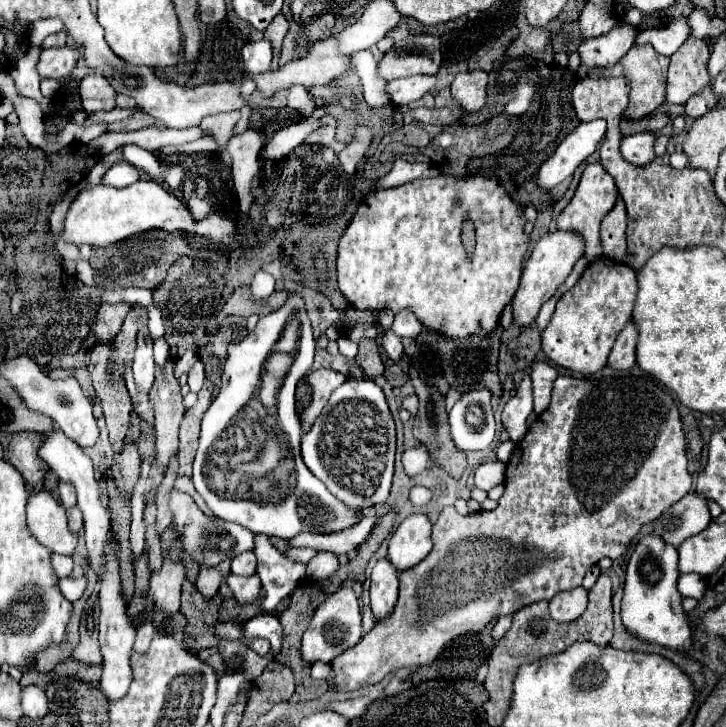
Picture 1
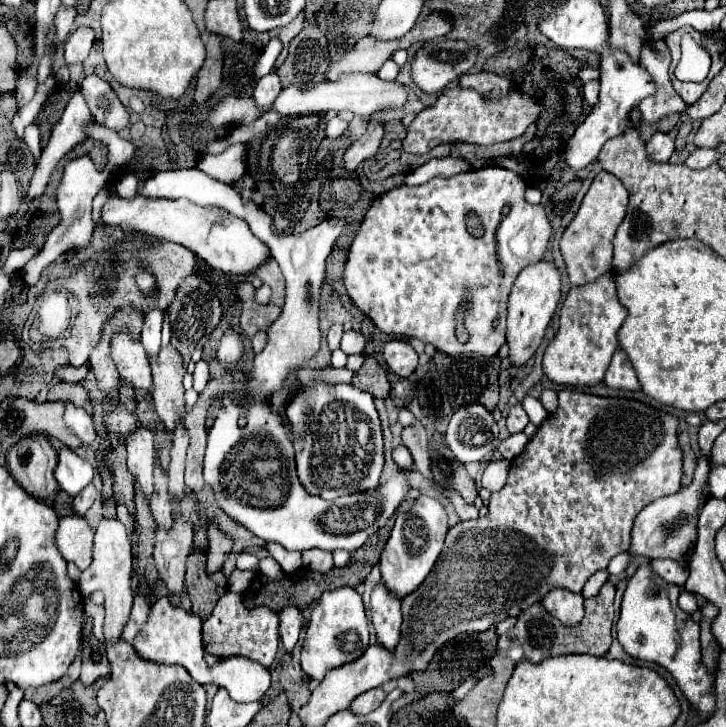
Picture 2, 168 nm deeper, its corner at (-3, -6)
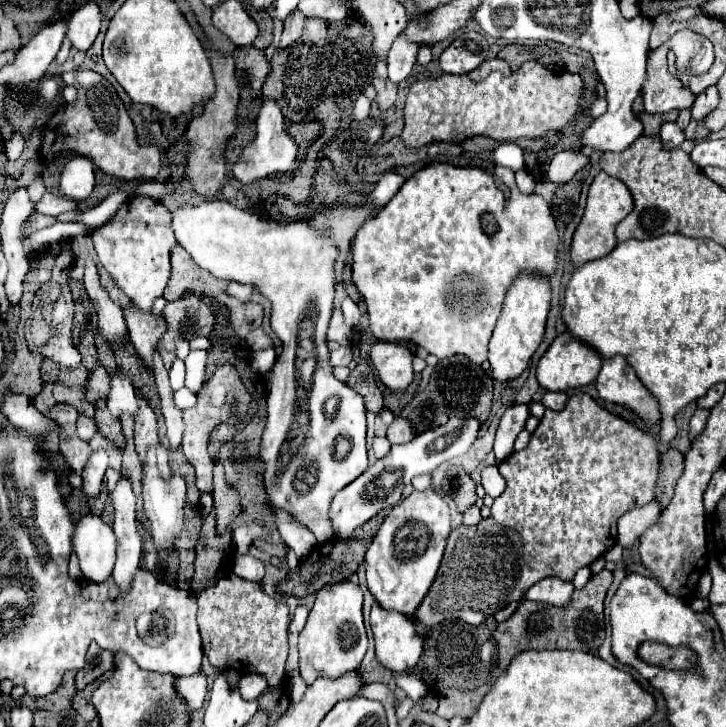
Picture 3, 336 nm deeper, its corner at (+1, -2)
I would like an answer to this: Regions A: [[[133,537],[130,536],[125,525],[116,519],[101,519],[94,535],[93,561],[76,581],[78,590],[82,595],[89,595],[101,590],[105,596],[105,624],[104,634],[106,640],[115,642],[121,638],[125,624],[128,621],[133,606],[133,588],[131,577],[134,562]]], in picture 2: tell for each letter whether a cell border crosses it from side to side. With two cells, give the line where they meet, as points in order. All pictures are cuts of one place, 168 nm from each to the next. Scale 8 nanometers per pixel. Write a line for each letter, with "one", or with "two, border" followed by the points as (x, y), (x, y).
A: one

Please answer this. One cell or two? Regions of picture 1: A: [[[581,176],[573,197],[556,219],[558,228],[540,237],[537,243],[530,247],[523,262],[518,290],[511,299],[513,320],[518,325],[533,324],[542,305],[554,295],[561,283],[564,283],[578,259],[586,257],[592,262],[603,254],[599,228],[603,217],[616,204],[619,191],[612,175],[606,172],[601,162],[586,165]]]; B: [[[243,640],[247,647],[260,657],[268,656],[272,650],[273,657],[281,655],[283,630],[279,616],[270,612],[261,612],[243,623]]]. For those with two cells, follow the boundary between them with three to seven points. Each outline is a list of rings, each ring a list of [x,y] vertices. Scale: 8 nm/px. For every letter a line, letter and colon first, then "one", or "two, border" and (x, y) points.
A: two, border (558, 228), (572, 229), (582, 236), (584, 240), (583, 256)
B: two, border (246, 643), (253, 638), (264, 638), (270, 644), (271, 649)

